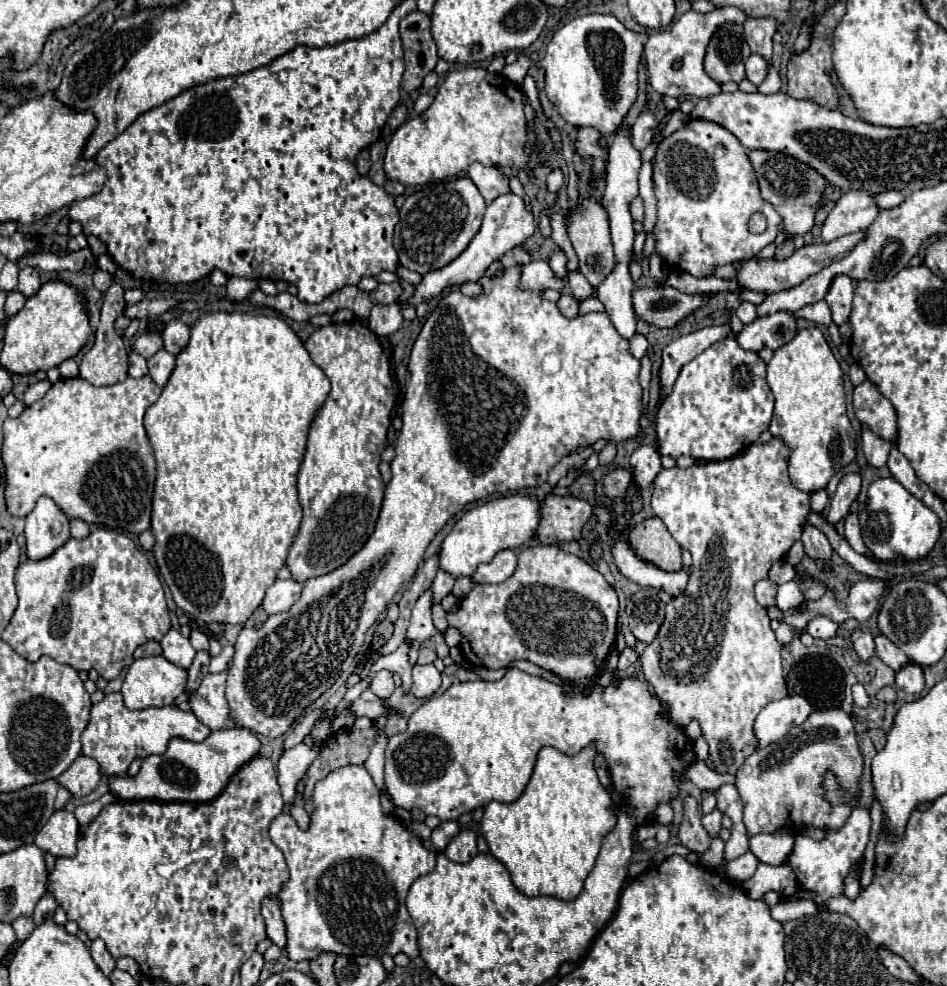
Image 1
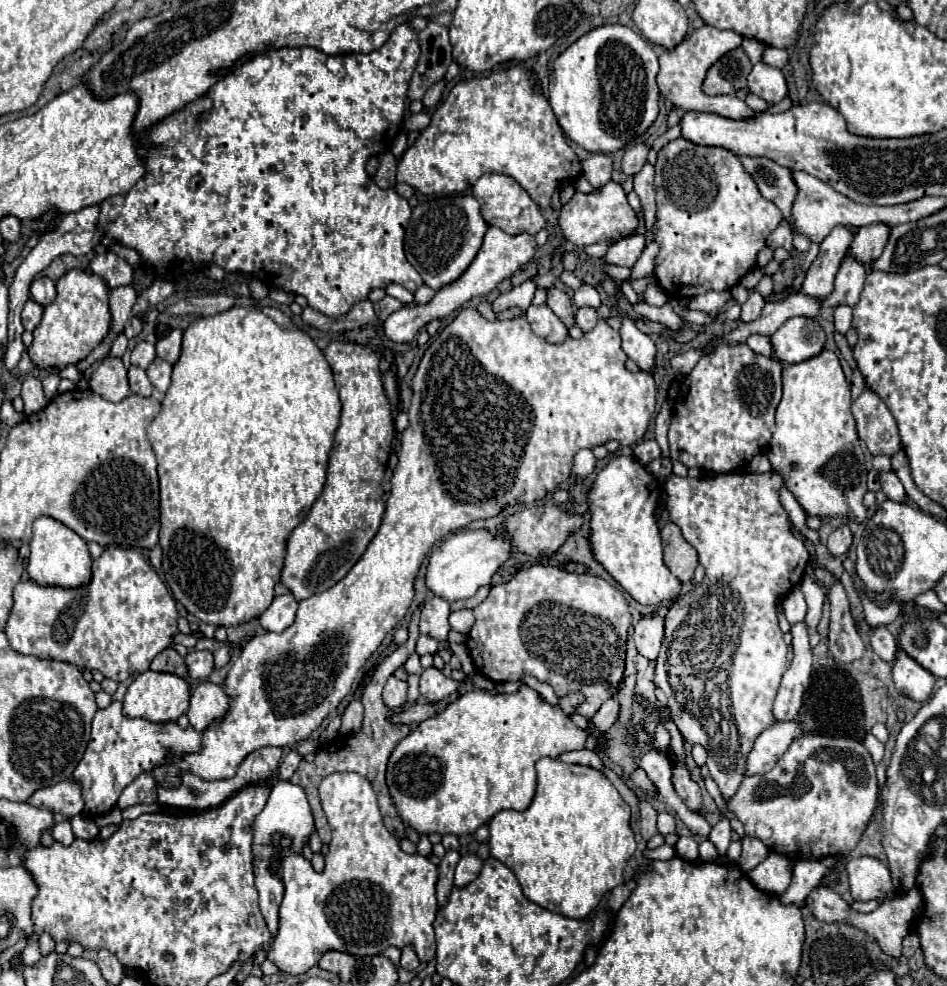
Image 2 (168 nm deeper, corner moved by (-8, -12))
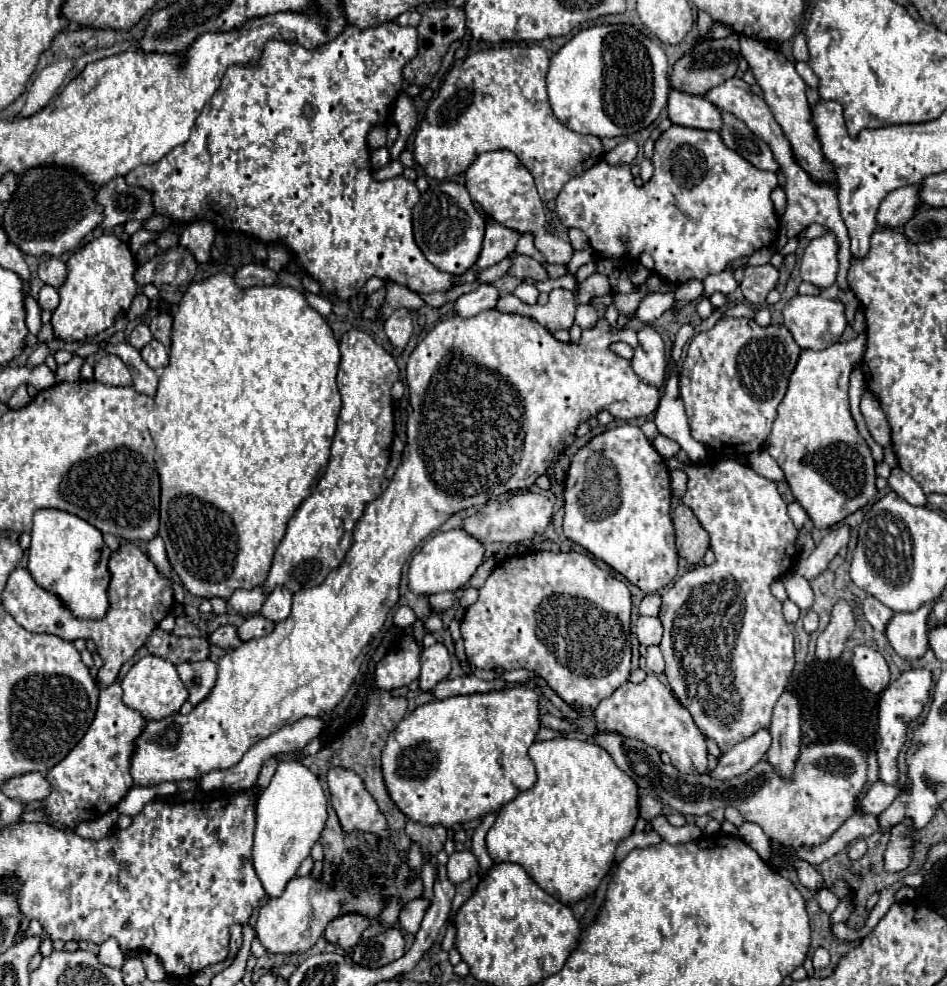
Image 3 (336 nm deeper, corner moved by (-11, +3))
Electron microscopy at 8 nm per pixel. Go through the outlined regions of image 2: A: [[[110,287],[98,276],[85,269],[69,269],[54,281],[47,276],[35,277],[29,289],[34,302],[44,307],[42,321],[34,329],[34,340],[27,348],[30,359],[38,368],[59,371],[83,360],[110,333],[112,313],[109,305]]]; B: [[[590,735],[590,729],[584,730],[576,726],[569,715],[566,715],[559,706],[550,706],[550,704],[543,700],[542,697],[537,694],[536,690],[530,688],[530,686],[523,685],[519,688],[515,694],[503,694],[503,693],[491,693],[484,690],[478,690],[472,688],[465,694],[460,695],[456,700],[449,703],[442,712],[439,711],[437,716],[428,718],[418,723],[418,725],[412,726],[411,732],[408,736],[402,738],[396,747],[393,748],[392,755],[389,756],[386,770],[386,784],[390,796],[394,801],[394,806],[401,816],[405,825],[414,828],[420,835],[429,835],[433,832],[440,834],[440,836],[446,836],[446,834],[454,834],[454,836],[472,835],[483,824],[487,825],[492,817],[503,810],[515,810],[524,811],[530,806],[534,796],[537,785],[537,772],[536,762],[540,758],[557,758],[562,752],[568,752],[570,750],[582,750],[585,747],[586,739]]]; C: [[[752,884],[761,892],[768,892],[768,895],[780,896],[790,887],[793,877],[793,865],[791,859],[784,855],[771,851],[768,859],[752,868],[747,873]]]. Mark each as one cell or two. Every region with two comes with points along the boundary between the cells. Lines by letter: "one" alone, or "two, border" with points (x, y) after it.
A: two, border (55, 281), (55, 297), (44, 307)
B: one
C: one

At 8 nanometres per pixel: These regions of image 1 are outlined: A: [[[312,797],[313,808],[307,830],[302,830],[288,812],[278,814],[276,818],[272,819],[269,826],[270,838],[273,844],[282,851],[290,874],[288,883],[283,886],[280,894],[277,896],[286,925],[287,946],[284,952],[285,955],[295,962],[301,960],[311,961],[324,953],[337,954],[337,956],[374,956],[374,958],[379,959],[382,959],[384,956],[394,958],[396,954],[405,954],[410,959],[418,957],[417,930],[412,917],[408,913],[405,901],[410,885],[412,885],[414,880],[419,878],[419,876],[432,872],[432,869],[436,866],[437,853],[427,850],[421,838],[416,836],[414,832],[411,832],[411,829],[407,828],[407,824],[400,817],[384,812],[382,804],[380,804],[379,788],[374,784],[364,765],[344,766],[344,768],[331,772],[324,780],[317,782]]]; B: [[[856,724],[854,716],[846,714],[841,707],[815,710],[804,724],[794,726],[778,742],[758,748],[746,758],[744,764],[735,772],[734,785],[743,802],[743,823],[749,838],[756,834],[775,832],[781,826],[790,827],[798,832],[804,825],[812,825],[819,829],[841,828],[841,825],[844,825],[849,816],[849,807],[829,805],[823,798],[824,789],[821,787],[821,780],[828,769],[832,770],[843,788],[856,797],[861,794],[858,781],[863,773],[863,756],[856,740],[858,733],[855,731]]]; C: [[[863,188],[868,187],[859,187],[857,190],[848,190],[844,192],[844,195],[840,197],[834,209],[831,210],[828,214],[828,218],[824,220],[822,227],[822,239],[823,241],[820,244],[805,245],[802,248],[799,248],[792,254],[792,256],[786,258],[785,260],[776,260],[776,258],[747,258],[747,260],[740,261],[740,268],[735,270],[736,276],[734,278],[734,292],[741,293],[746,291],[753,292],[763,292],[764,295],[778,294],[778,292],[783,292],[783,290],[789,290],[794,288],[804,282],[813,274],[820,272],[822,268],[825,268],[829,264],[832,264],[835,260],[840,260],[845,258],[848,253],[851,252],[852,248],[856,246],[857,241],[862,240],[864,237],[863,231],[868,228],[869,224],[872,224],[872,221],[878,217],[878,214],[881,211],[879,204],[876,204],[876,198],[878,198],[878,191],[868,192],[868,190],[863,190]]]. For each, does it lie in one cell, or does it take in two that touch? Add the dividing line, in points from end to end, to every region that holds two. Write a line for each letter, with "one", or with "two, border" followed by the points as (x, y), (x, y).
A: one
B: one
C: two, border (862, 231), (847, 233), (830, 241), (822, 241)

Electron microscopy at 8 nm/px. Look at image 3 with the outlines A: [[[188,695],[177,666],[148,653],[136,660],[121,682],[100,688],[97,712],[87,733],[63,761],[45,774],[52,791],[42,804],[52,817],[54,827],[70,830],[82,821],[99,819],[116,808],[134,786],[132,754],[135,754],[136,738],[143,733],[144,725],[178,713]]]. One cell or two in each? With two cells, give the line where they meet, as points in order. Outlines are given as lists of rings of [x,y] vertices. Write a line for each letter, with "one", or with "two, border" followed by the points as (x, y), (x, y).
A: two, border (120, 682), (121, 699), (147, 721)

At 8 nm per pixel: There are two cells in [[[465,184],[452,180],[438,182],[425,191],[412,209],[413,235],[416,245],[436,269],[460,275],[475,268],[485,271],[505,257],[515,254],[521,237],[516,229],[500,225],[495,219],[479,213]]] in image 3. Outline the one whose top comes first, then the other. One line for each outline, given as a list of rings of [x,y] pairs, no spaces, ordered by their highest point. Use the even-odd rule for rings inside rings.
[[[452,180],[438,182],[425,191],[412,209],[413,235],[416,245],[436,269],[460,275],[474,268],[482,248],[487,216],[473,205],[465,184]]]
[[[487,217],[482,248],[474,268],[478,271],[485,271],[505,257],[512,257],[521,235],[516,229],[507,228],[495,219]]]

